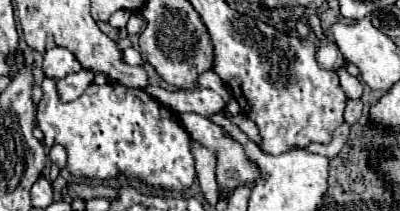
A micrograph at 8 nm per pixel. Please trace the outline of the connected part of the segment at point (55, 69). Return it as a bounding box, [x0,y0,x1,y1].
[42,47,80,79]

